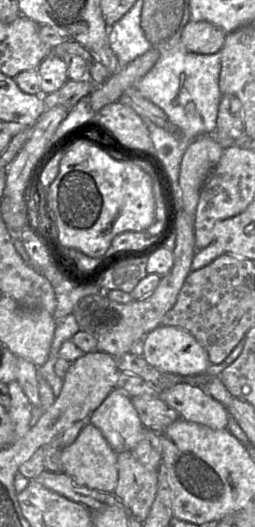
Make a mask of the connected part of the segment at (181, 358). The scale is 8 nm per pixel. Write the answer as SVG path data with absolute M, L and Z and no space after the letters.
M159 325L143 341L143 358L159 370L196 376L205 374L211 364L203 346L184 329Z

